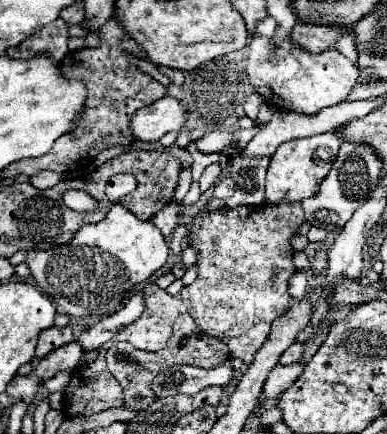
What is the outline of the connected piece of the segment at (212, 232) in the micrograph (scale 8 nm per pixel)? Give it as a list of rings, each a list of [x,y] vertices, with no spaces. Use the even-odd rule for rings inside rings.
[[[263,202],[261,206],[237,206],[237,208],[223,206],[219,210],[209,210],[207,204],[203,204],[199,208],[199,214],[203,218],[201,226],[195,232],[189,232],[189,244],[193,244],[193,248],[197,250],[197,268],[199,268],[197,280],[175,296],[167,294],[161,288],[155,288],[155,282],[145,284],[143,314],[123,332],[119,332],[115,340],[127,340],[135,348],[157,352],[165,348],[175,318],[179,314],[191,314],[201,332],[223,340],[229,346],[231,356],[241,358],[243,364],[249,366],[253,362],[255,352],[267,340],[271,322],[283,316],[291,306],[291,296],[287,292],[287,286],[289,278],[297,272],[297,268],[293,266],[293,248],[289,240],[307,222],[305,212],[301,208],[301,202],[277,202],[277,204]]]

